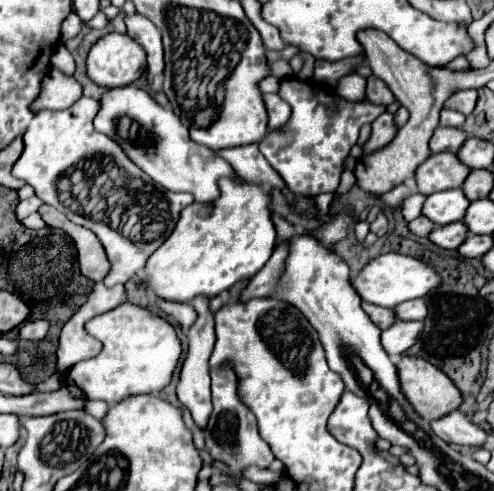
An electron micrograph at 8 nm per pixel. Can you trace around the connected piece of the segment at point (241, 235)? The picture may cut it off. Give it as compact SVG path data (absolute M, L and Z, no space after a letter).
M221 178L219 188L221 196L215 202L193 202L181 212L171 236L149 256L139 288L151 290L161 300L189 304L195 296L219 296L263 268L275 244L269 194L255 184L235 184L229 178Z

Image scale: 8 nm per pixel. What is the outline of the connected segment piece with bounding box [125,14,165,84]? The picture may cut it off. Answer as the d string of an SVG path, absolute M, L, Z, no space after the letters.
M141 14L127 16L127 34L145 50L147 54L147 82L153 84L155 76L163 72L163 46L161 46L161 34L155 28L151 20L147 20Z

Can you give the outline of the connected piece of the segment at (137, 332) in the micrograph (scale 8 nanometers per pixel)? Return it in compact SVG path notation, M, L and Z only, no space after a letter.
M121 304L111 312L91 318L85 328L87 334L95 336L103 344L103 350L95 358L75 364L67 372L65 382L75 384L87 398L117 404L127 396L161 392L171 382L173 370L181 356L181 342L169 322L139 306Z

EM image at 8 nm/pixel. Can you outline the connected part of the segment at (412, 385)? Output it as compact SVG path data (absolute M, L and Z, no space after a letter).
M403 356L397 364L397 374L399 374L401 392L407 396L409 404L415 408L415 412L421 418L431 422L459 408L461 392L457 390L457 386L447 376L443 376L439 368L435 368L433 364L427 364L427 360L419 360L415 356Z

